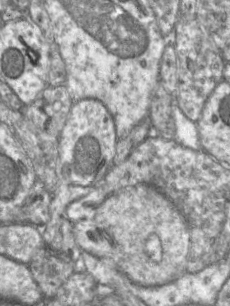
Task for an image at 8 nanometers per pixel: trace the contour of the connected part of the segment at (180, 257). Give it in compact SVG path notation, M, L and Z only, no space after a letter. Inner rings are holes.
M137 184L108 195L92 216L77 221L73 227L83 252L110 259L138 285L164 285L187 272L189 225L174 203L154 186Z

